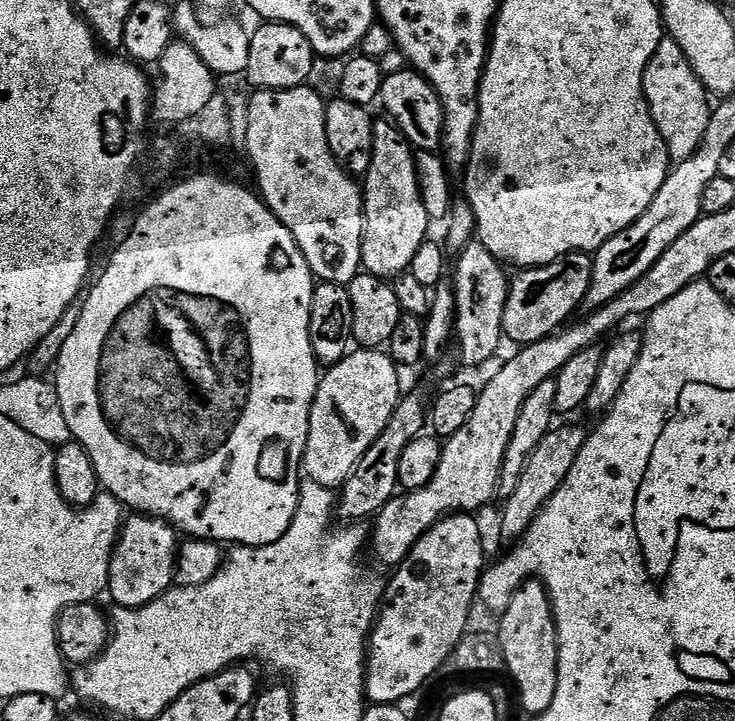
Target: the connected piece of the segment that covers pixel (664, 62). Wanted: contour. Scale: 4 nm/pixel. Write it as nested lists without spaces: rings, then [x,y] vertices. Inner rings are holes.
[[[666,38],[660,43],[658,50],[654,50],[654,58],[650,58],[644,75],[644,97],[658,126],[658,134],[662,134],[666,142],[669,161],[673,165],[686,162],[686,158],[690,158],[690,154],[698,150],[702,134],[706,134],[712,108],[708,104],[710,93],[704,89],[704,83],[698,78],[698,74],[694,74],[678,42]]]

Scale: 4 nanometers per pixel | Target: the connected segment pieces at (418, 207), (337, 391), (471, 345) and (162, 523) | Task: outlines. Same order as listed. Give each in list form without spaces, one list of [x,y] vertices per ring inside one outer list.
[[[377,119],[375,126],[370,170],[362,177],[364,241],[360,258],[363,271],[371,276],[395,278],[411,269],[418,246],[429,239],[430,221],[416,173],[417,153],[391,120]]]
[[[375,348],[349,351],[321,375],[310,410],[308,441],[302,472],[318,486],[339,489],[355,472],[362,454],[374,446],[374,438],[386,430],[390,414],[399,406],[401,369],[387,351]]]
[[[478,242],[467,244],[455,260],[456,273],[450,276],[456,299],[454,340],[457,345],[460,343],[460,364],[465,368],[479,368],[500,352],[500,340],[505,339],[504,314],[510,276],[504,273],[507,272],[505,265]]]
[[[132,514],[129,517],[123,521],[120,538],[112,549],[106,592],[117,600],[119,607],[141,608],[173,587],[178,533],[167,520],[157,520],[155,516]]]

